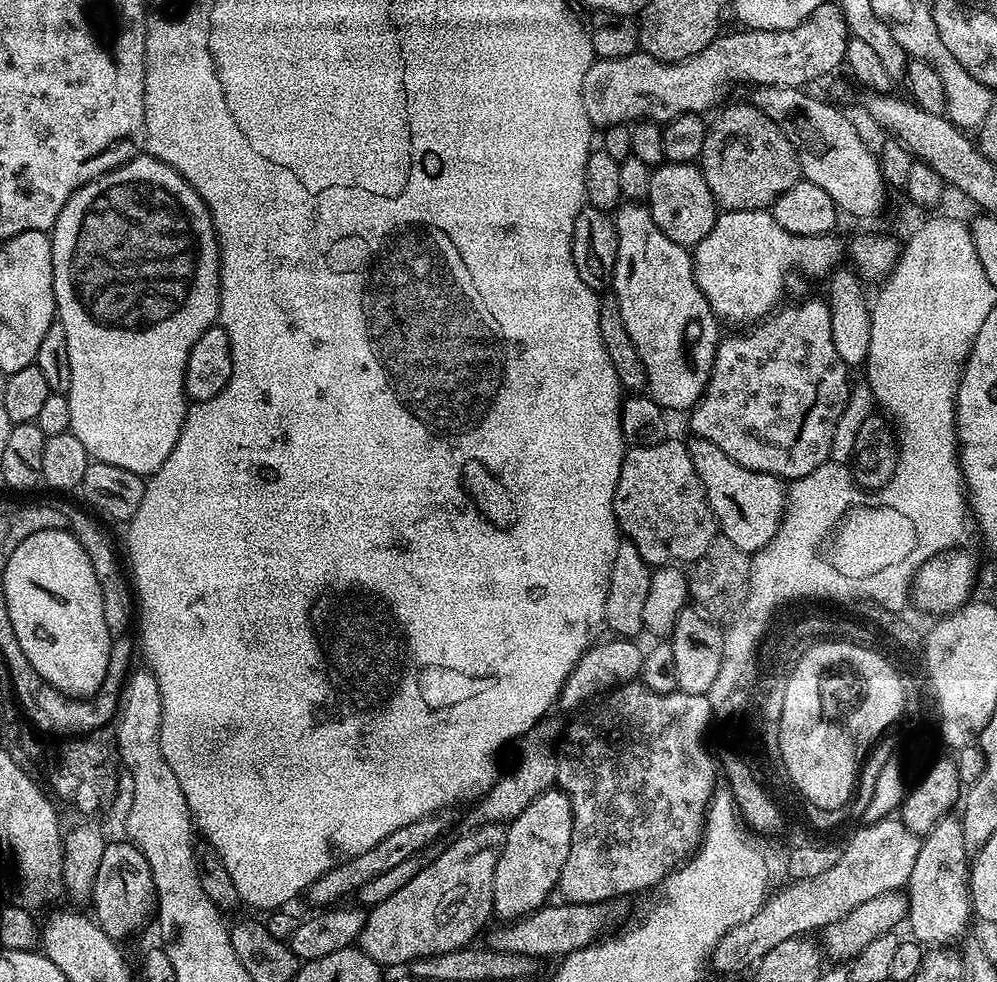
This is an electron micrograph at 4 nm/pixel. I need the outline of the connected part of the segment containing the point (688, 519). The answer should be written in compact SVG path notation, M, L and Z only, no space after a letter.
M665 438L657 444L638 444L624 453L622 470L618 474L618 486L614 490L612 509L616 525L620 527L623 539L633 544L649 566L680 566L702 558L710 550L710 542L718 535L716 519L710 510L706 490L690 462L687 443L682 439Z

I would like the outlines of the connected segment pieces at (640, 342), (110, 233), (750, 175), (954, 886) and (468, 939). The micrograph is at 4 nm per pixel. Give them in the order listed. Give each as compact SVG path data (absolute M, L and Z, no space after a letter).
M621 203L614 219L618 258L611 291L618 298L630 342L634 342L642 358L642 366L646 366L647 391L665 410L691 410L710 382L716 348L722 339L721 325L696 281L692 252L678 246L678 242L670 242L670 238L658 230L658 222L654 222L643 203Z
M141 154L105 176L83 184L66 202L62 214L58 214L50 235L56 314L58 323L66 330L66 346L70 346L70 390L66 394L70 402L70 430L78 442L86 446L95 463L122 466L122 470L147 478L160 469L166 458L170 458L170 450L174 450L174 442L178 442L184 416L190 407L190 401L184 394L186 362L190 358L190 350L194 350L194 342L198 342L198 338L217 323L220 315L220 241L216 239L212 225L212 212L194 186L178 174L178 170L166 166L166 162L155 160L153 156Z
M751 102L736 104L733 108L726 109L716 121L711 121L706 134L706 146L702 146L698 163L704 172L706 184L710 186L710 194L714 194L717 205L725 212L767 209L780 195L786 194L802 179L794 146L788 141L784 131L773 120L766 118L766 114L762 114L762 110L755 108Z
M952 814L943 816L923 837L918 862L914 862L906 885L906 924L912 927L911 935L925 946L948 946L951 940L959 941L969 931L968 919L974 916L969 892L970 854L962 838L964 825L954 817Z
M482 824L473 827L471 830L473 832L468 832L465 836L458 837L445 852L438 853L433 860L429 859L425 863L424 868L418 874L414 874L414 878L410 878L410 882L406 882L406 886L402 886L402 890L398 890L398 894L390 894L390 898L386 898L386 902L371 905L370 911L365 915L364 929L360 935L358 944L367 956L374 958L376 964L381 966L387 966L387 964L404 964L404 966L408 966L418 958L426 958L434 954L446 954L450 950L469 947L475 941L472 939L480 931L480 935L485 931L486 925L489 923L487 920L490 918L493 919L494 916L492 910L492 903L494 902L494 866L498 866L498 858L502 854L505 829L498 824Z

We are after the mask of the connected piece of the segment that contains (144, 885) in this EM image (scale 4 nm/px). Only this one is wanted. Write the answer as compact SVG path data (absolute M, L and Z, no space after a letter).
M124 838L117 844L105 843L102 862L98 862L98 874L92 883L91 904L100 929L117 942L123 941L123 936L138 931L151 916L153 919L158 908L158 897L152 867L135 844Z

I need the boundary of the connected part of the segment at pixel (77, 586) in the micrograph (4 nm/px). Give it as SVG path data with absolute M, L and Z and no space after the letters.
M62 529L31 533L6 557L3 564L4 584L2 584L2 590L6 594L6 606L10 614L10 622L17 632L18 642L22 646L22 654L26 654L26 658L30 658L30 666L34 666L34 670L38 670L38 674L42 674L42 678L46 678L46 682L50 682L50 686L54 686L59 692L65 692L67 696L79 696L81 698L93 696L106 678L104 669L110 662L108 653L112 650L114 637L110 630L106 628L106 621L103 617L102 586L98 582L98 574L94 574L94 566L90 566L90 558L84 547L79 544L78 538L73 536L70 531Z

